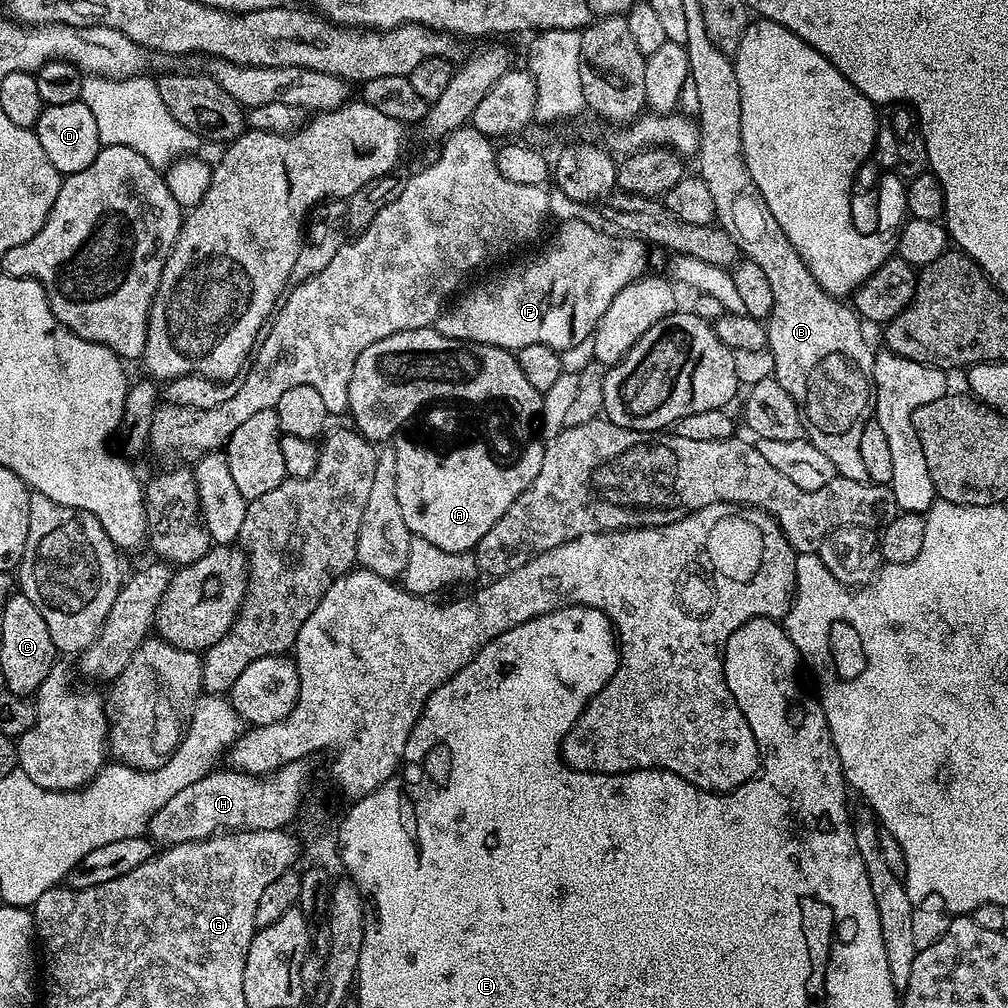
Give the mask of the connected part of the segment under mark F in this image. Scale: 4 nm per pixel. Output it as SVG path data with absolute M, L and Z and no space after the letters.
M568 220L552 236L552 241L537 256L505 270L501 276L472 288L456 305L445 307L436 319L435 329L446 338L469 344L493 344L495 348L518 350L522 346L550 346L562 353L581 342L596 329L598 318L606 314L606 306L614 302L614 294L645 275L648 252L643 240L627 234L607 236L591 228L584 220Z

